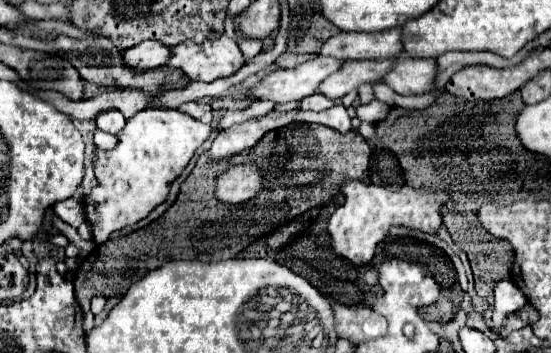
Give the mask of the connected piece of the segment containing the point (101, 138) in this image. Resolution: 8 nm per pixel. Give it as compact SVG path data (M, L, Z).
M96 129L94 135L94 143L96 148L103 150L113 149L117 145L117 136L111 136L109 140L111 144L107 144L107 133Z

